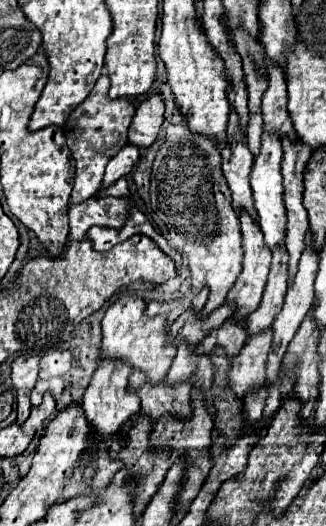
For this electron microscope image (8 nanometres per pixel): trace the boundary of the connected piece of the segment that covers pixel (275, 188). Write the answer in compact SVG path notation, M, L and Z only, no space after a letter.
M262 134L262 150L258 158L254 160L252 168L252 194L254 194L254 206L258 210L258 224L260 230L264 232L264 242L270 250L282 248L284 246L284 234L286 234L286 210L284 210L284 184L282 184L282 174L280 174L280 162L282 162L282 146L280 138L276 134Z

